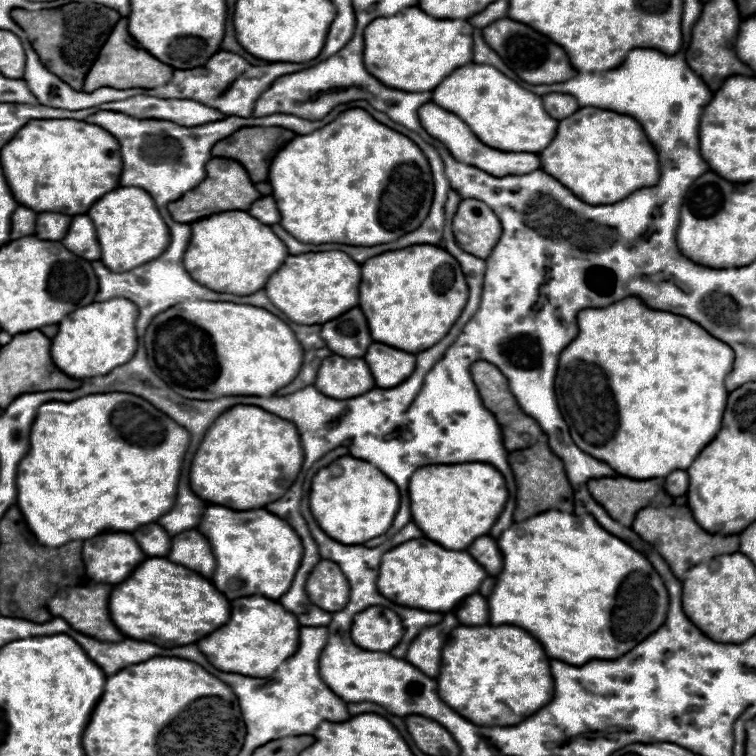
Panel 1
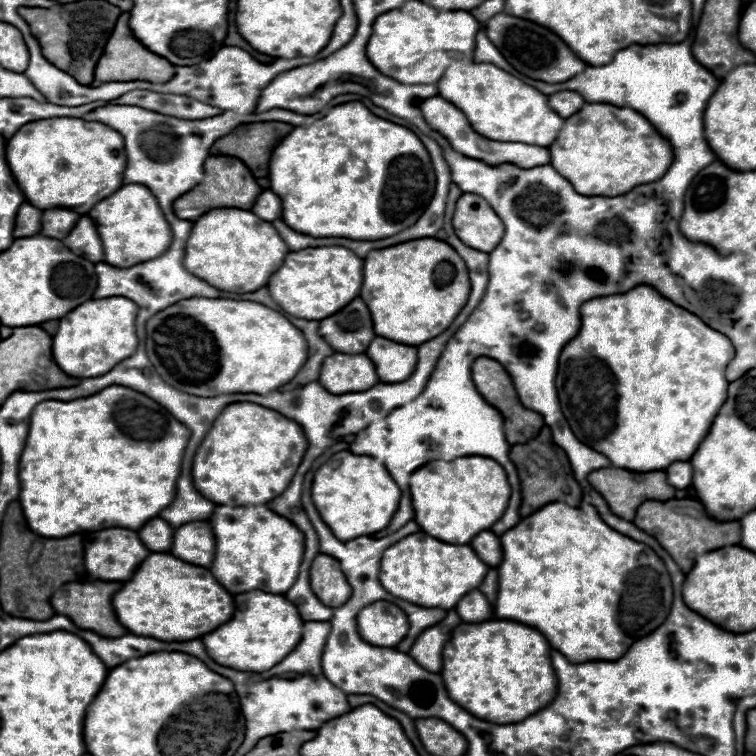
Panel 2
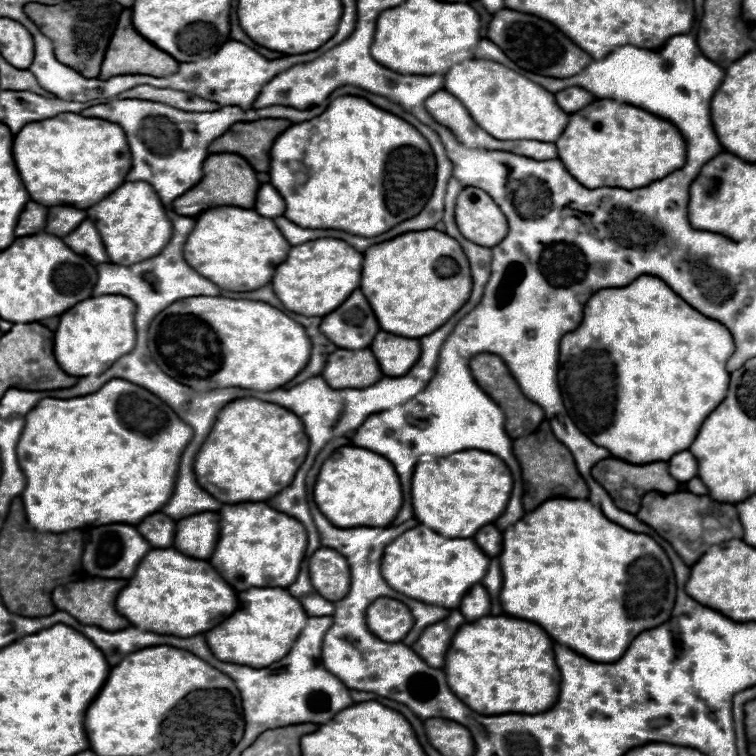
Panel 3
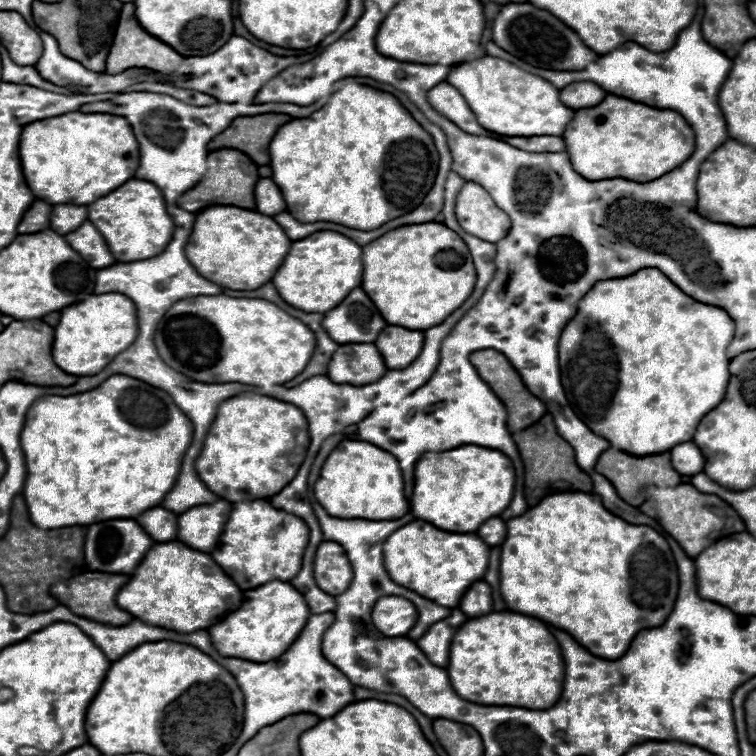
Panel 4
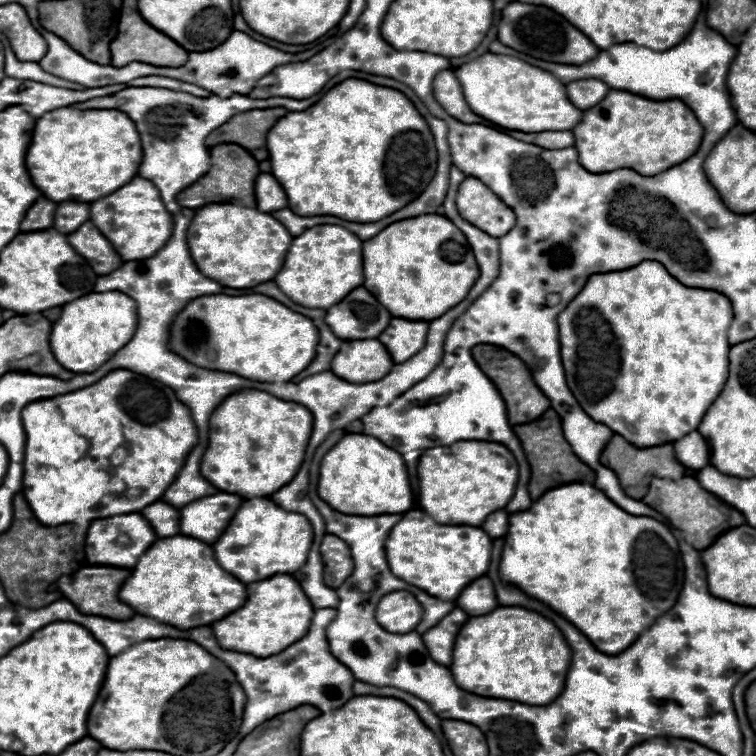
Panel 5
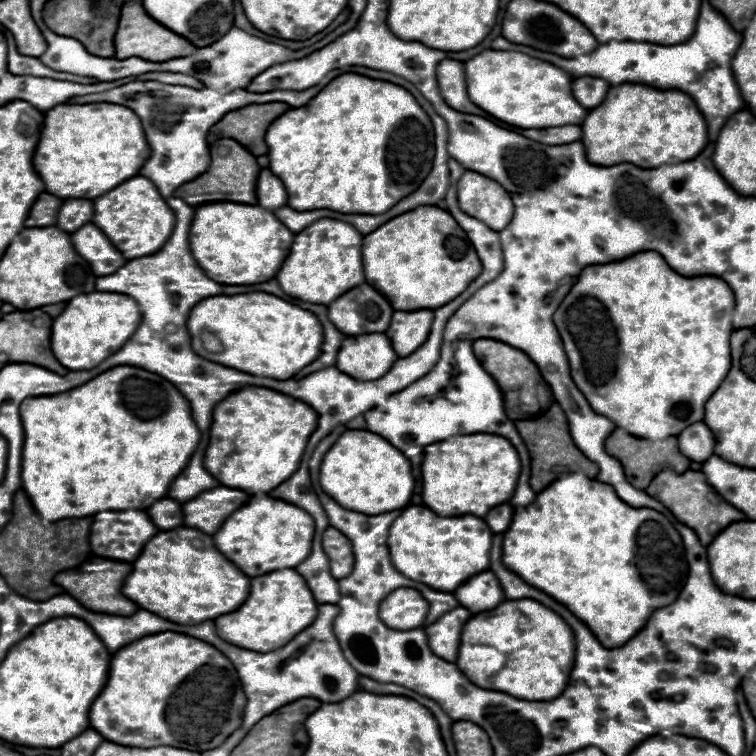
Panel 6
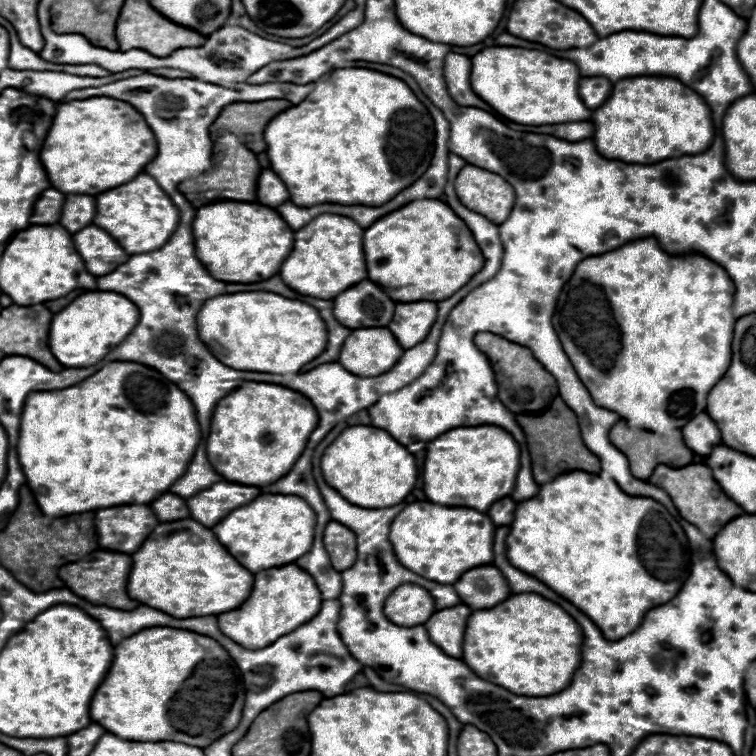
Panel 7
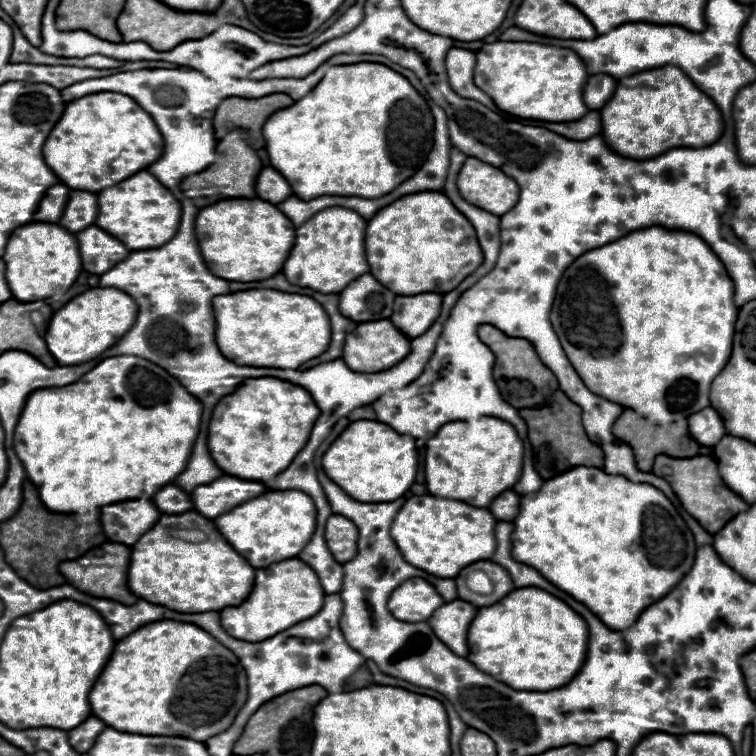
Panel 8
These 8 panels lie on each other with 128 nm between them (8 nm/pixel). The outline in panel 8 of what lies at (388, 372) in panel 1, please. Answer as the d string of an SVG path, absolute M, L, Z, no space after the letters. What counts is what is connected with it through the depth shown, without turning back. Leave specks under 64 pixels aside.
M424 292L416 296L396 296L396 308L392 314L392 322L400 328L408 338L416 338L424 334L434 320L438 318L442 308L442 294Z

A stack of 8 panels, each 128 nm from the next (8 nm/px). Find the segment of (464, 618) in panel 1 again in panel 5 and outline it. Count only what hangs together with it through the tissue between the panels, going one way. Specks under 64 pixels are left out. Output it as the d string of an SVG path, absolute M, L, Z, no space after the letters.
M482 576L480 580L472 580L464 592L456 598L456 604L468 614L468 616L482 616L492 612L498 606L498 598L494 592L494 584L488 576Z

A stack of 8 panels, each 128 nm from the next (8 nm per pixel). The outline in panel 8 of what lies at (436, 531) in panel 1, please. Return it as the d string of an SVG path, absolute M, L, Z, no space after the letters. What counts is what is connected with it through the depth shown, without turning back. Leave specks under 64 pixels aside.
M480 416L474 420L448 422L426 442L426 488L430 494L438 498L452 498L476 508L488 508L498 494L510 490L518 482L522 472L522 458L524 458L524 446L518 432L512 428L512 424L500 418Z

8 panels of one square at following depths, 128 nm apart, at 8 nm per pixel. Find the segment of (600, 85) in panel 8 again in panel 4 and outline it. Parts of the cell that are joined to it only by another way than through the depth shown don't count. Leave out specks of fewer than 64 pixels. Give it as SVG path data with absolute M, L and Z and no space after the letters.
M572 82L560 90L560 100L568 104L568 108L590 108L600 104L606 98L606 92L592 82Z

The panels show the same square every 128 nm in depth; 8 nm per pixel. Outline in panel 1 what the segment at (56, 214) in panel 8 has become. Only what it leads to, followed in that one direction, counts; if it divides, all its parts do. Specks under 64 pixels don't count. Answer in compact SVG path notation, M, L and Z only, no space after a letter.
M18 206L16 212L12 214L12 240L18 240L22 236L32 236L36 228L36 218L38 212Z

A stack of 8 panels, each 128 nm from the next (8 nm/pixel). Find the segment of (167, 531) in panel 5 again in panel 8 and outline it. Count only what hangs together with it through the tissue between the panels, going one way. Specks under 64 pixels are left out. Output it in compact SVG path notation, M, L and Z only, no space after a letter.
M166 484L166 488L156 492L156 496L152 500L160 508L162 514L182 514L182 512L194 508L190 494L184 492L176 484Z

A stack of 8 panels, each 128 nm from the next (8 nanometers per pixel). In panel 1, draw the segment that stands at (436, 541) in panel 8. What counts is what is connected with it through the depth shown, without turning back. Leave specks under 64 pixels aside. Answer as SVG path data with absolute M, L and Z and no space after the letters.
M422 536L408 540L382 556L376 584L382 596L400 606L422 608L428 612L450 612L466 596L478 592L486 576L488 572L466 550L446 550Z

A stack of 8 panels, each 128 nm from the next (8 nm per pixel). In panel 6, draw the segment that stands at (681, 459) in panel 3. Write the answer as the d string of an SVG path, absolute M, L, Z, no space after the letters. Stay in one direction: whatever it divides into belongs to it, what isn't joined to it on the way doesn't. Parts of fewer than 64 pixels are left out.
M704 422L690 424L684 432L678 434L678 448L684 456L694 462L704 462L714 454L714 434Z

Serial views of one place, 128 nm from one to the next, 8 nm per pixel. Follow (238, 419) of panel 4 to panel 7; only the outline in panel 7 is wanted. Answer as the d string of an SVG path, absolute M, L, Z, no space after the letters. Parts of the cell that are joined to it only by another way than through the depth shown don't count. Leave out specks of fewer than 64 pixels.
M244 382L214 408L206 442L208 460L226 480L266 486L290 472L316 424L318 412L304 394L268 382Z

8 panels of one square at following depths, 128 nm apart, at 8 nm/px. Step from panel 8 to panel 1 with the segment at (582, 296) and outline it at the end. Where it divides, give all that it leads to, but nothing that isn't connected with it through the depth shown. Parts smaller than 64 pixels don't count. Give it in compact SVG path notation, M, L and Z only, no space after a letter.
M628 296L606 308L578 312L578 336L562 350L558 360L558 406L580 450L604 460L622 476L634 480L664 478L674 468L690 468L698 452L720 430L728 396L724 378L732 368L732 360L732 348L708 334L700 324L686 316L646 308L638 296Z

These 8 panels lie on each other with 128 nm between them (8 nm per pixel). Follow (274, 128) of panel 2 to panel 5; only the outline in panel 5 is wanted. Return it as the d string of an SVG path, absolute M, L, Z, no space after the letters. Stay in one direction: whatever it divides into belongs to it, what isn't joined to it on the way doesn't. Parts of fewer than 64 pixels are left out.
M276 108L248 110L232 116L226 124L216 128L206 138L206 144L216 146L220 142L232 142L246 150L260 150L266 146L266 134L276 122Z

